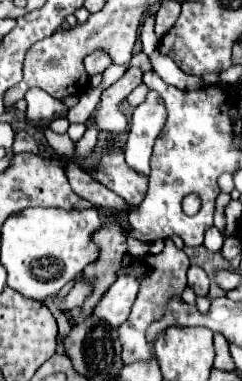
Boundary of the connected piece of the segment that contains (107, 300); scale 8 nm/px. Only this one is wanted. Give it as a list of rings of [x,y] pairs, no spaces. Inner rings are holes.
[[[121,274],[115,280],[115,284],[103,294],[93,314],[109,322],[113,328],[117,328],[127,320],[137,292],[139,292],[137,278],[133,278],[133,274]]]

